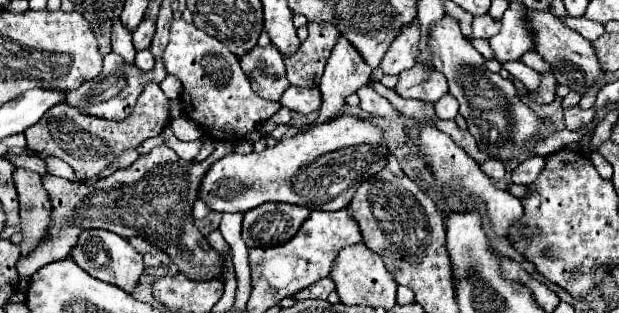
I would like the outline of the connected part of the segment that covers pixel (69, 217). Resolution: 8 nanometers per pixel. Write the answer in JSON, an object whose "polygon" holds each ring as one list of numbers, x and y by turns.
{"polygon":[[217,142,215,152,207,160,193,164,179,158,169,146,157,146,149,154,139,156,133,166,115,170,111,176,101,178,91,186,73,184,57,176,43,176,43,186,53,202,53,226,49,238,41,242,41,250,35,250,29,258,17,262,19,278,31,278,45,264,67,258,77,234,87,226,105,228,123,238,139,236,153,242,153,246,169,254,181,274,195,282,211,282,213,278,225,280,223,256,209,246,193,224,193,204,199,198,199,186,209,166,229,152,233,152,231,142]]}

